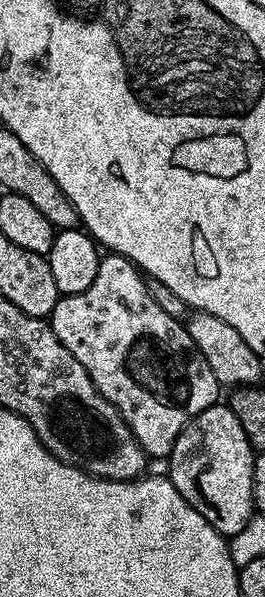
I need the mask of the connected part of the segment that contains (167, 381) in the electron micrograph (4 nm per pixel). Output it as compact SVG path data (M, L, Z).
M105 254L101 256L99 270L95 274L95 282L87 286L79 294L61 296L58 299L51 317L55 338L73 357L87 370L91 382L95 382L95 390L107 398L119 410L123 422L135 434L139 446L146 457L168 457L175 446L179 434L203 410L218 403L219 385L215 374L211 374L211 366L207 366L207 358L199 354L199 350L191 342L191 334L182 321L171 318L145 285L145 276L133 261L126 256Z

